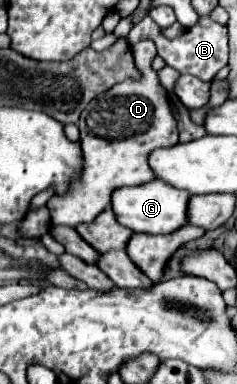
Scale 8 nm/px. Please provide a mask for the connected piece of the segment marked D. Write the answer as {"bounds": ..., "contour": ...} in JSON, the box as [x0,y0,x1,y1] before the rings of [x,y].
{"bounds":[46,40,178,228],"contour":[[[150,40],[134,44],[134,58],[142,70],[142,80],[120,82],[108,92],[90,100],[78,120],[80,144],[86,160],[82,178],[70,190],[70,196],[52,196],[46,204],[52,222],[76,228],[78,224],[90,224],[100,212],[110,208],[112,192],[122,186],[148,184],[156,180],[150,170],[148,156],[156,148],[170,148],[178,144],[178,124],[172,116],[166,88],[158,80],[158,72],[152,68],[156,48]]]}

